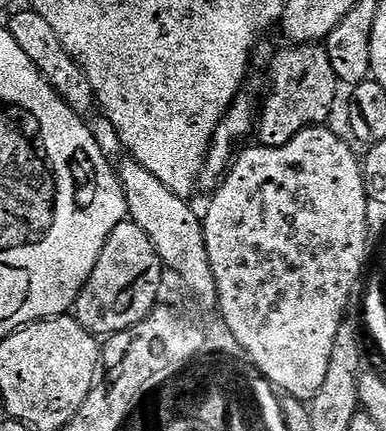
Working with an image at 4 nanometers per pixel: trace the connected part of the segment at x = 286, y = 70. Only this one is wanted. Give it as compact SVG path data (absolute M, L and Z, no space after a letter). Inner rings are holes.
M293 43L282 53L273 57L273 70L269 73L269 94L265 97L265 106L260 106L259 120L255 125L255 137L260 144L267 147L283 147L283 143L291 143L295 135L304 129L321 127L333 113L333 104L337 101L339 82L335 71L331 71L331 59L327 59L327 51L321 43Z

